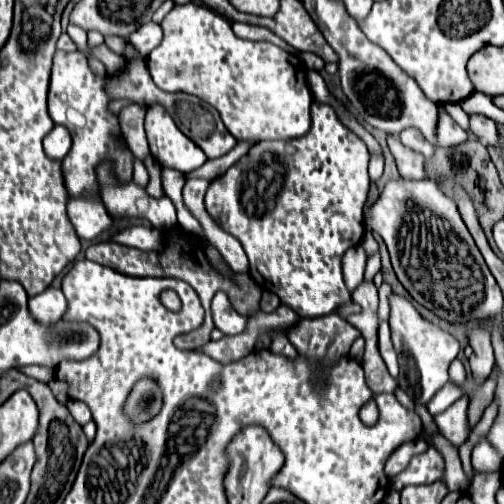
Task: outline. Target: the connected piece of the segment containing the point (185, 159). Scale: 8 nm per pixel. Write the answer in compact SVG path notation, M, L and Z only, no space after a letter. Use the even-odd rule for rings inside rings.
M150 106L146 112L146 136L150 152L163 167L189 173L207 160L204 152L186 138L162 106Z

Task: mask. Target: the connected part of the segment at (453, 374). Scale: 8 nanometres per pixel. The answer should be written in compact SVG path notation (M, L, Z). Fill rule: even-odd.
M458 358L452 360L452 364L450 364L450 382L454 382L456 386L466 384L466 368Z

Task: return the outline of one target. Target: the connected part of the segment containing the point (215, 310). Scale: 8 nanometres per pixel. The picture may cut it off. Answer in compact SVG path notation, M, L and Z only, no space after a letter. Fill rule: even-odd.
M216 292L212 300L212 316L216 328L222 330L226 336L242 334L248 326L248 316L242 316L232 308L226 292Z

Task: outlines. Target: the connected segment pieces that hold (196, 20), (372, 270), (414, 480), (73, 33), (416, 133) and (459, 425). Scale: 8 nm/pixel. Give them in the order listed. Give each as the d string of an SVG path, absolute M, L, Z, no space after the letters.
M192 2L184 6L174 6L160 26L164 30L162 44L154 48L146 58L150 74L158 88L162 88L164 92L188 92L214 106L224 126L238 142L292 140L308 132L310 104L314 98L306 82L306 64L298 56L288 54L268 42L252 42L238 38L224 16Z
M379 252L370 256L366 262L364 280L372 281L376 273L381 269L381 257Z
M430 446L428 452L414 456L412 464L408 464L408 468L404 472L400 472L398 476L392 478L392 488L402 490L402 488L414 486L414 484L432 484L432 482L440 480L442 472L444 472L444 460L442 460L440 452Z
M68 26L68 36L76 42L76 46L78 46L78 50L80 52L88 52L88 48L86 48L86 32L82 30L82 28L78 28L78 26Z
M406 128L404 132L398 134L398 138L400 138L400 142L402 142L404 146L408 146L408 148L420 152L420 154L424 154L426 158L432 158L432 156L434 156L432 144L428 144L428 140L424 140L424 136L422 136L420 130L416 130L416 128Z
M464 394L460 400L456 400L442 416L434 416L436 426L440 428L440 434L454 442L454 446L460 446L470 436L470 424L468 424L468 394Z

